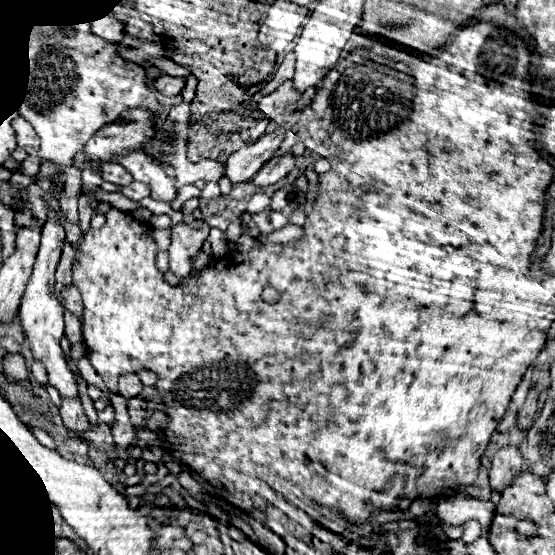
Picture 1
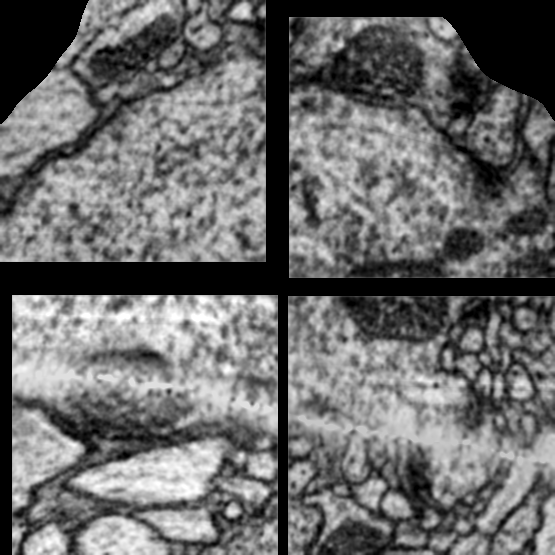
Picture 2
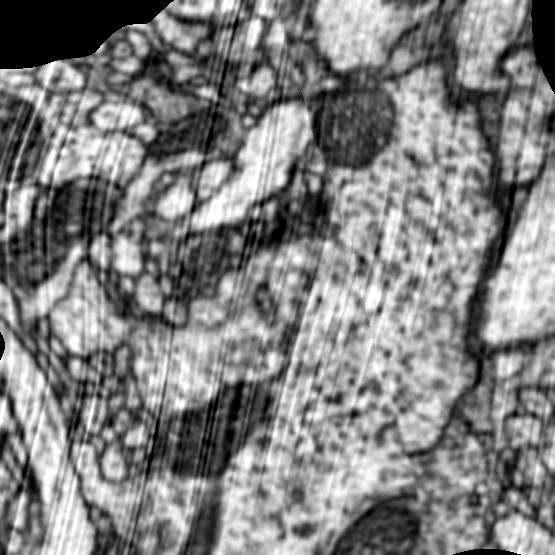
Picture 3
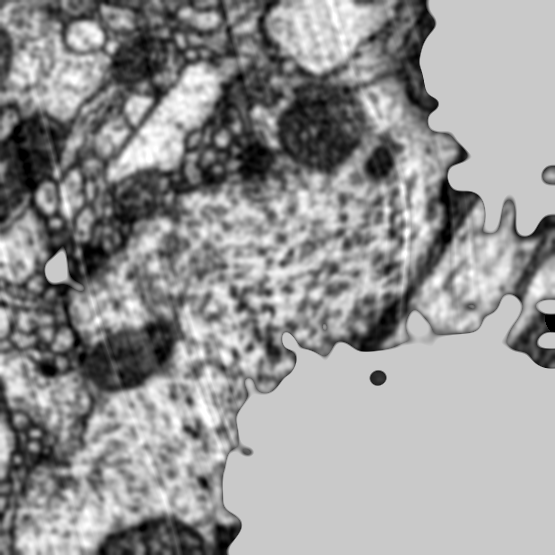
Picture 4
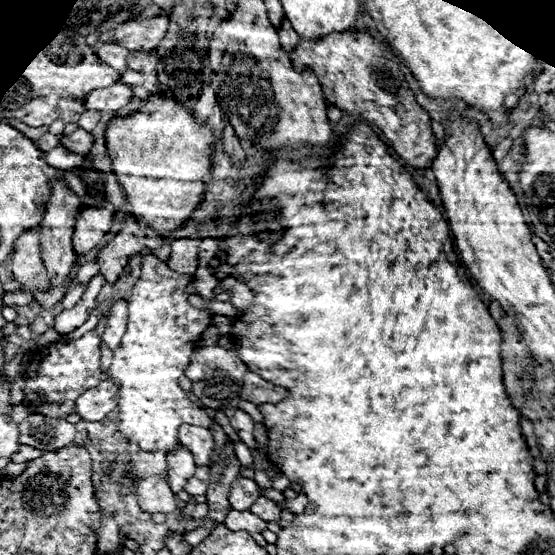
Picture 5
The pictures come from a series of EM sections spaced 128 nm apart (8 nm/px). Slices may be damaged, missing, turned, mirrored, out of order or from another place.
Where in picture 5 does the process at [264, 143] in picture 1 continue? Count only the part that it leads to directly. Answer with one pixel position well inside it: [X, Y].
[95, 404]

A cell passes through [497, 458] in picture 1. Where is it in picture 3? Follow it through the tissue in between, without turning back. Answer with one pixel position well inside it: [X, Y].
[524, 430]

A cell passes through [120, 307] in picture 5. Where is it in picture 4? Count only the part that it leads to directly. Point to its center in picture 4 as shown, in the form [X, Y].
[136, 107]

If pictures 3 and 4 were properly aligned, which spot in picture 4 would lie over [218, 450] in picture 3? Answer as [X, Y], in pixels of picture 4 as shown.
[149, 369]

